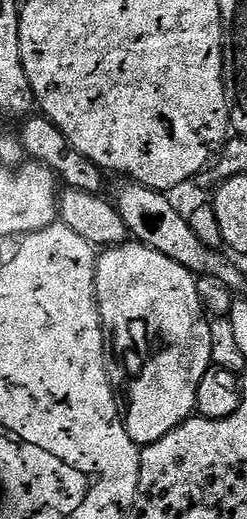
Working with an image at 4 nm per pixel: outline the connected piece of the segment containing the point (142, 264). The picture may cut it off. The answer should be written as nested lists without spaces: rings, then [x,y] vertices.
[[[137,242],[119,244],[117,248],[105,249],[98,257],[96,266],[96,296],[98,298],[98,309],[102,315],[102,331],[108,334],[108,367],[110,370],[110,381],[114,384],[114,391],[120,397],[124,405],[124,423],[128,430],[128,438],[139,446],[145,446],[164,438],[172,430],[176,430],[184,421],[195,415],[198,407],[198,391],[204,374],[212,367],[212,334],[210,333],[210,320],[202,309],[202,296],[198,293],[199,281],[195,273],[188,271],[180,262],[172,262],[160,250],[152,250],[148,246]]]

